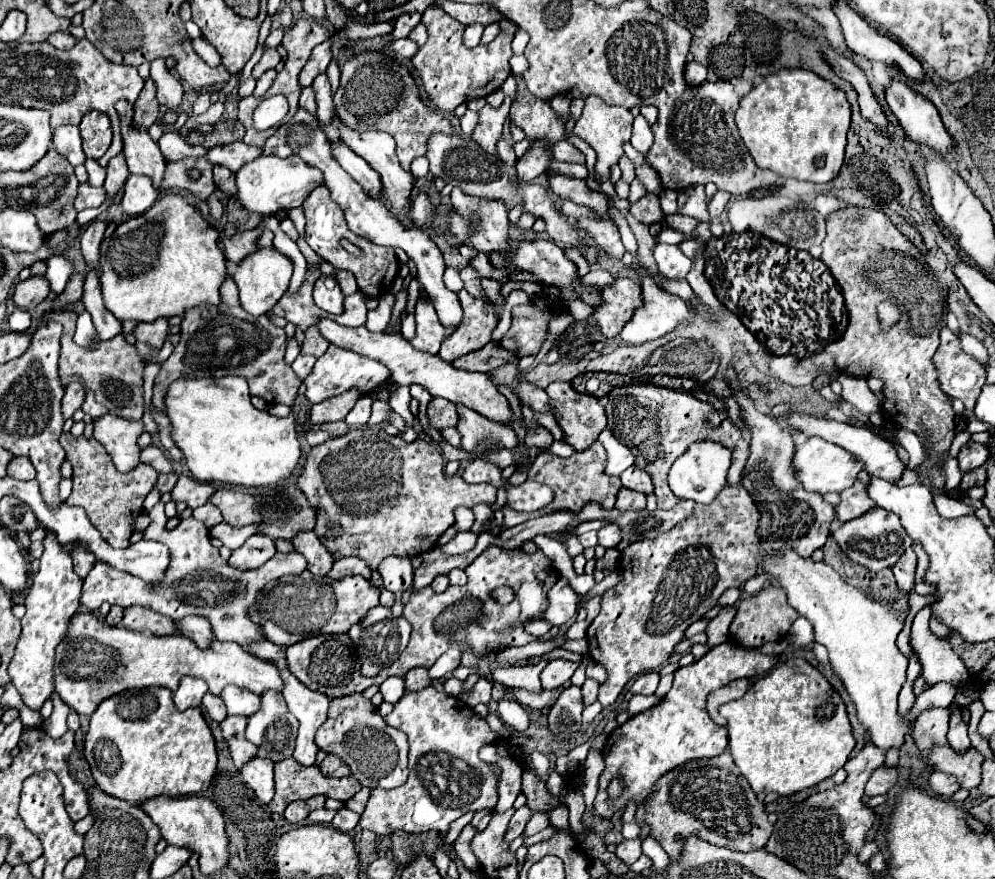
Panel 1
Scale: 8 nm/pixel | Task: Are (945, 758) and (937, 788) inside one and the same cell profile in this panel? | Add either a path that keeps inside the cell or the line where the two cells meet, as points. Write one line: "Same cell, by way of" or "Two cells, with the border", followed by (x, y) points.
Two cells, with the border (933, 771), (947, 772), (948, 774), (954, 775), (958, 779), (958, 782), (960, 783), (961, 787)

